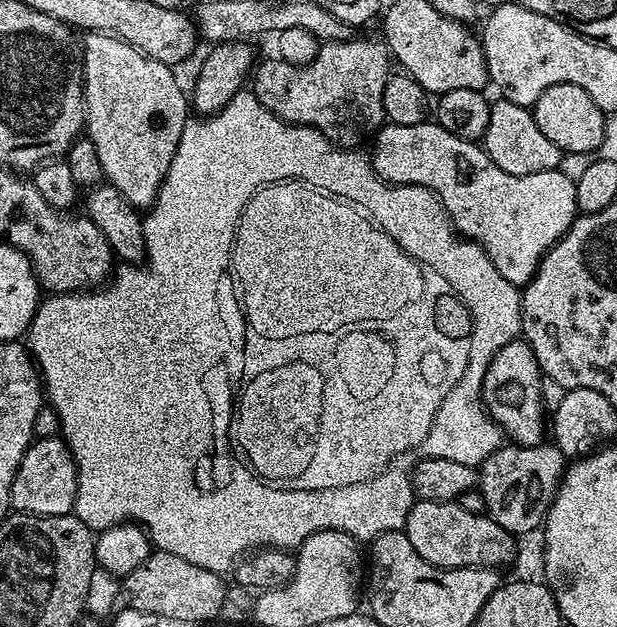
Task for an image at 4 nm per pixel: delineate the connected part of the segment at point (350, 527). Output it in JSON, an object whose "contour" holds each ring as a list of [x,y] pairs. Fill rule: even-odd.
{"contour":[[[242,90],[242,91],[240,91],[240,92],[237,92],[237,93],[236,93],[236,94],[235,94],[235,98],[231,98],[231,102],[227,102],[227,106],[223,106],[223,107],[222,107],[222,108],[220,108],[220,109],[219,109],[219,111],[218,111],[218,112],[214,112],[214,113],[212,113],[212,115],[210,115],[210,116],[209,116],[209,117],[208,117],[208,118],[193,118],[193,119],[190,119],[190,120],[189,120],[189,121],[188,121],[188,123],[186,123],[186,125],[185,125],[185,129],[184,129],[184,130],[183,130],[183,138],[179,138],[179,146],[178,146],[178,147],[177,147],[177,149],[176,149],[176,150],[175,150],[175,158],[171,158],[171,166],[170,166],[170,167],[169,167],[169,169],[168,169],[168,170],[167,170],[167,174],[166,174],[166,175],[165,175],[165,181],[164,181],[164,182],[163,182],[163,186],[162,186],[162,187],[161,187],[161,189],[160,189],[160,190],[159,190],[159,194],[158,194],[158,195],[157,195],[157,200],[156,200],[156,202],[155,202],[155,203],[153,203],[153,207],[152,207],[152,208],[150,208],[150,209],[148,209],[148,211],[146,211],[146,212],[145,212],[145,213],[144,213],[144,216],[143,216],[143,219],[144,219],[144,222],[145,222],[145,259],[144,259],[144,261],[143,261],[143,263],[142,263],[142,264],[141,264],[141,265],[140,265],[140,266],[121,266],[121,267],[118,267],[118,268],[117,268],[117,269],[116,269],[116,271],[114,271],[114,272],[113,272],[113,273],[112,273],[112,276],[111,276],[111,279],[110,279],[110,280],[109,280],[109,281],[108,281],[108,283],[106,283],[106,284],[105,284],[105,285],[104,285],[104,286],[102,286],[102,287],[100,287],[100,288],[98,288],[98,289],[96,289],[96,290],[86,290],[86,291],[84,291],[84,292],[70,292],[70,293],[68,293],[68,294],[49,294],[49,295],[46,295],[46,296],[45,296],[45,297],[44,297],[44,299],[42,299],[42,301],[41,301],[41,303],[40,303],[40,304],[38,304],[38,306],[37,306],[37,313],[36,313],[36,314],[35,314],[35,318],[34,318],[34,319],[33,319],[33,321],[32,321],[32,322],[31,322],[31,326],[30,326],[30,327],[29,327],[29,331],[28,331],[28,333],[27,333],[27,347],[28,347],[28,349],[29,349],[29,351],[30,351],[30,352],[32,352],[32,353],[33,353],[33,359],[34,359],[34,360],[36,360],[36,361],[37,361],[37,370],[38,370],[38,372],[40,372],[40,374],[41,374],[41,378],[42,378],[42,381],[43,381],[43,392],[44,392],[44,395],[45,395],[45,396],[46,396],[46,397],[47,397],[47,404],[48,404],[48,405],[49,405],[49,406],[51,406],[51,407],[53,407],[53,408],[54,408],[54,410],[55,410],[55,413],[56,413],[56,414],[58,414],[58,420],[59,420],[59,422],[60,422],[60,423],[61,423],[61,429],[60,429],[60,435],[61,435],[61,436],[62,436],[62,437],[63,437],[63,439],[64,439],[64,441],[65,441],[65,443],[66,443],[66,444],[68,444],[68,445],[69,445],[69,449],[70,449],[70,450],[71,450],[71,452],[72,452],[72,454],[73,454],[73,457],[74,457],[74,458],[75,458],[75,466],[76,466],[76,467],[77,467],[77,497],[76,497],[76,498],[75,498],[75,506],[74,506],[74,507],[73,507],[73,512],[74,512],[74,513],[75,513],[75,514],[76,514],[76,516],[78,516],[78,518],[80,518],[80,520],[81,520],[81,521],[83,521],[83,523],[85,523],[85,524],[86,524],[86,526],[88,526],[88,527],[89,527],[89,529],[90,529],[90,530],[92,530],[92,531],[93,531],[93,532],[94,532],[94,533],[97,533],[97,534],[100,534],[100,533],[102,533],[102,532],[103,532],[103,531],[104,531],[104,530],[105,530],[105,529],[106,529],[106,528],[110,528],[110,527],[112,527],[112,526],[113,526],[113,525],[116,525],[116,524],[123,524],[123,523],[126,523],[126,522],[129,522],[129,521],[132,521],[132,523],[134,523],[134,524],[136,524],[136,525],[140,525],[140,526],[141,526],[141,528],[143,528],[143,529],[144,529],[144,532],[145,532],[145,533],[146,533],[146,535],[147,535],[147,536],[148,536],[148,537],[149,537],[149,539],[150,539],[150,541],[151,541],[151,543],[152,543],[152,547],[153,547],[153,548],[154,548],[154,549],[156,549],[156,551],[158,551],[158,552],[166,552],[166,553],[167,553],[167,554],[175,554],[175,555],[176,555],[176,556],[178,556],[178,557],[179,557],[179,558],[187,558],[187,562],[191,562],[191,563],[192,563],[192,564],[194,564],[194,565],[195,565],[195,566],[203,566],[203,567],[204,567],[204,568],[206,568],[206,569],[207,569],[207,570],[211,570],[211,571],[212,571],[212,572],[215,572],[215,573],[218,573],[218,574],[225,574],[225,571],[227,571],[227,570],[228,570],[228,568],[229,568],[229,567],[230,567],[230,568],[229,568],[229,571],[230,571],[230,569],[232,569],[232,568],[233,568],[233,567],[234,567],[234,565],[236,565],[236,564],[237,564],[237,563],[238,563],[238,560],[239,560],[239,557],[237,557],[237,555],[239,555],[239,554],[240,554],[240,552],[245,552],[245,551],[247,551],[247,550],[248,550],[248,548],[255,548],[255,549],[253,549],[253,550],[297,550],[297,549],[298,549],[298,548],[299,548],[299,547],[300,547],[300,545],[301,545],[301,544],[302,544],[302,543],[303,543],[303,542],[304,542],[304,540],[305,540],[305,539],[307,539],[307,538],[308,538],[308,536],[309,536],[309,535],[313,535],[313,534],[315,534],[315,533],[316,533],[316,532],[317,532],[317,531],[343,531],[343,532],[346,532],[346,534],[348,534],[348,535],[351,535],[351,536],[353,536],[353,537],[354,537],[354,539],[356,539],[356,540],[357,540],[357,541],[358,541],[358,542],[372,542],[372,541],[373,541],[373,539],[374,539],[374,538],[376,538],[376,537],[377,537],[377,536],[378,536],[378,535],[379,535],[379,534],[383,534],[383,533],[384,533],[384,532],[400,532],[400,531],[402,531],[402,529],[404,529],[404,526],[405,526],[405,523],[406,523],[406,522],[407,522],[407,516],[408,516],[408,514],[409,514],[409,511],[410,511],[410,510],[411,510],[411,506],[412,506],[412,505],[413,505],[413,503],[414,503],[414,502],[415,502],[415,493],[414,493],[414,491],[413,491],[413,481],[412,481],[412,479],[411,479],[411,473],[412,473],[412,471],[413,471],[413,469],[414,469],[414,467],[415,467],[415,465],[416,465],[416,463],[417,463],[417,461],[419,461],[419,460],[423,460],[423,459],[425,459],[425,458],[424,458],[424,456],[423,456],[423,453],[425,453],[425,452],[429,452],[429,440],[425,440],[425,436],[433,436],[433,428],[437,428],[437,420],[439,420],[439,419],[440,419],[440,414],[441,414],[441,408],[443,408],[443,407],[444,407],[444,406],[445,406],[445,404],[447,404],[447,403],[448,403],[448,401],[449,401],[449,399],[451,399],[451,398],[455,398],[455,397],[456,397],[456,396],[459,396],[459,395],[462,395],[462,393],[464,393],[464,392],[465,392],[465,391],[466,391],[466,389],[467,389],[467,390],[468,390],[468,391],[471,391],[471,392],[475,392],[475,391],[478,391],[478,390],[479,390],[479,389],[480,389],[480,388],[481,388],[481,387],[482,387],[482,386],[483,386],[483,374],[484,374],[484,373],[485,373],[485,371],[486,371],[486,370],[487,370],[487,366],[488,366],[488,365],[489,365],[489,363],[490,363],[490,362],[491,362],[491,358],[495,358],[495,354],[496,354],[496,353],[497,353],[497,352],[498,352],[498,350],[499,350],[499,349],[501,349],[501,348],[502,348],[502,347],[503,347],[503,346],[507,346],[507,345],[508,345],[508,344],[509,344],[509,343],[511,343],[511,341],[513,341],[513,340],[516,340],[516,339],[518,339],[518,337],[520,337],[520,336],[521,336],[521,292],[520,292],[520,291],[519,291],[519,288],[518,288],[518,285],[516,285],[516,284],[512,284],[512,283],[511,283],[511,282],[507,282],[507,278],[503,278],[503,274],[499,274],[499,270],[495,270],[495,262],[491,262],[491,258],[487,258],[487,254],[486,254],[486,253],[485,253],[485,252],[484,252],[484,250],[482,250],[482,249],[481,249],[481,248],[480,248],[480,247],[479,247],[479,246],[478,246],[478,245],[477,245],[477,244],[474,244],[474,243],[473,243],[473,241],[471,241],[471,240],[466,240],[466,239],[465,239],[465,237],[464,237],[464,236],[462,236],[462,235],[460,235],[460,234],[459,234],[459,233],[458,233],[458,231],[457,231],[457,229],[456,229],[456,228],[454,228],[454,227],[453,227],[453,224],[452,224],[452,222],[451,222],[451,221],[449,221],[449,215],[447,215],[447,214],[446,214],[446,212],[445,212],[445,208],[444,208],[444,207],[443,207],[443,205],[442,205],[442,204],[441,204],[441,203],[440,203],[440,202],[438,202],[438,201],[437,201],[437,196],[436,196],[436,194],[434,194],[434,193],[433,193],[433,192],[432,192],[432,190],[431,190],[431,189],[430,189],[430,188],[424,188],[424,187],[423,187],[423,186],[411,186],[411,185],[410,185],[410,184],[389,184],[389,183],[387,183],[387,181],[386,181],[386,180],[383,180],[383,179],[381,179],[381,177],[380,177],[380,176],[378,176],[378,175],[377,175],[377,172],[376,172],[376,170],[375,170],[375,169],[374,169],[374,168],[373,168],[373,161],[372,161],[372,159],[370,159],[370,157],[369,157],[369,156],[368,156],[368,155],[366,155],[366,153],[365,153],[365,156],[364,156],[364,154],[363,154],[363,153],[361,153],[361,150],[354,150],[354,149],[351,149],[351,148],[339,148],[339,147],[337,147],[337,145],[335,145],[335,144],[332,144],[332,142],[331,142],[331,141],[330,141],[330,140],[329,140],[329,139],[328,139],[328,138],[327,138],[327,137],[326,137],[326,136],[325,136],[325,135],[323,135],[323,134],[322,134],[322,133],[321,133],[321,132],[320,132],[320,131],[319,131],[319,130],[315,130],[315,129],[314,129],[314,128],[304,128],[304,127],[303,127],[303,126],[299,126],[299,125],[298,125],[298,124],[288,124],[288,122],[287,122],[287,121],[286,121],[286,120],[280,120],[280,119],[279,119],[279,118],[278,118],[278,116],[276,116],[276,115],[275,115],[275,114],[271,114],[271,110],[267,110],[267,109],[266,109],[266,108],[265,108],[265,107],[264,107],[264,106],[263,106],[263,102],[259,102],[259,98],[258,98],[258,97],[257,97],[257,95],[255,95],[255,93],[253,93],[253,91],[251,91],[251,90]],[[281,176],[305,176],[305,180],[306,180],[306,182],[307,182],[307,183],[309,183],[309,184],[315,184],[315,185],[316,185],[316,186],[317,186],[317,187],[319,187],[319,188],[322,188],[322,190],[321,190],[321,191],[320,191],[320,190],[319,190],[319,189],[317,189],[317,188],[315,188],[315,189],[313,189],[313,188],[309,188],[309,187],[307,187],[307,186],[303,186],[303,185],[301,185],[301,184],[299,184],[299,183],[297,183],[297,182],[289,182],[289,183],[287,183],[287,184],[286,184],[286,185],[285,185],[285,186],[279,186],[279,187],[275,187],[275,186],[271,186],[271,187],[269,187],[269,188],[261,188],[261,189],[259,189],[259,190],[258,190],[258,192],[257,192],[257,193],[255,193],[255,194],[254,194],[254,196],[253,196],[253,197],[251,197],[251,198],[250,198],[250,200],[249,200],[249,192],[253,192],[253,191],[255,191],[255,190],[256,190],[256,188],[257,188],[257,184],[277,184],[277,183],[279,183],[279,182],[280,182],[280,180],[281,180]],[[329,192],[335,192],[335,193],[341,193],[341,196],[346,196],[346,198],[348,198],[348,200],[349,200],[349,199],[350,199],[350,200],[357,200],[357,201],[359,201],[359,203],[361,203],[361,204],[365,204],[365,208],[369,208],[369,212],[373,212],[373,213],[375,213],[375,214],[376,214],[376,215],[377,215],[377,220],[381,220],[381,224],[385,224],[385,228],[389,228],[389,232],[393,232],[393,234],[394,234],[394,236],[397,236],[397,240],[398,240],[398,242],[399,242],[399,244],[398,244],[398,245],[395,245],[395,244],[394,244],[394,243],[389,243],[389,240],[386,240],[386,238],[385,238],[385,236],[381,236],[381,234],[380,234],[380,233],[377,233],[377,232],[374,232],[374,230],[373,230],[373,229],[371,229],[371,228],[369,228],[369,224],[365,224],[365,220],[361,220],[361,216],[357,216],[357,212],[349,212],[349,208],[341,208],[341,204],[339,204],[339,203],[337,203],[337,204],[333,204],[333,200],[329,200],[329,199],[328,199],[328,194],[327,194],[327,193],[329,193]],[[232,248],[233,248],[233,276],[234,276],[234,278],[235,278],[235,279],[237,279],[237,288],[238,288],[238,290],[239,290],[239,291],[241,291],[241,304],[242,304],[242,306],[243,306],[243,307],[245,307],[245,389],[243,389],[243,390],[242,390],[242,392],[241,392],[241,405],[239,405],[239,406],[238,406],[238,408],[237,408],[237,421],[235,421],[235,422],[234,422],[234,424],[233,424],[233,432],[225,432],[225,431],[227,431],[227,430],[228,430],[228,428],[229,428],[229,423],[231,423],[231,422],[232,422],[232,420],[233,420],[233,380],[237,380],[237,379],[239,379],[239,378],[240,378],[240,376],[241,376],[241,304],[240,304],[240,302],[239,302],[239,301],[237,301],[237,300],[236,300],[236,298],[235,298],[235,297],[233,297],[233,276],[232,276],[232,274],[231,274],[231,273],[229,273],[229,272],[225,272],[225,263],[227,263],[227,262],[228,262],[228,260],[229,260],[229,251],[231,251],[231,250],[232,250]]]}

